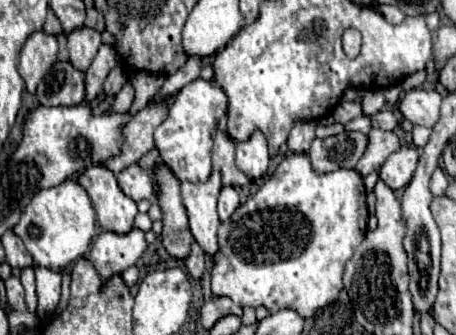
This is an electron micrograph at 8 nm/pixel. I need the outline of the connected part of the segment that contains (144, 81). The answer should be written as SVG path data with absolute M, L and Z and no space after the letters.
M140 72L140 80L132 80L132 86L136 88L136 102L132 106L132 114L148 106L148 100L158 92L164 80L166 80L164 74L150 74L150 72Z

